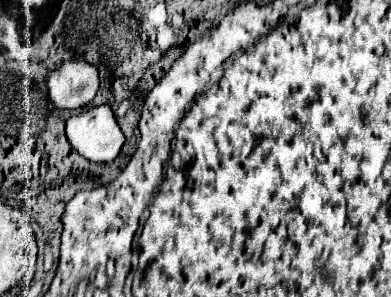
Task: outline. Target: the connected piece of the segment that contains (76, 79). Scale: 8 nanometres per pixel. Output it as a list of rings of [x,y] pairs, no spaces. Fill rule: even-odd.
[[[84,60],[64,62],[48,76],[48,94],[58,108],[80,110],[88,106],[94,100],[98,86],[100,80],[96,66]]]

